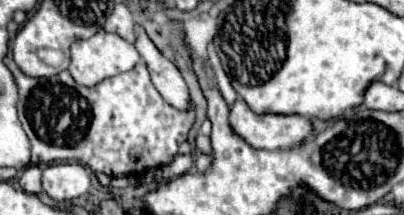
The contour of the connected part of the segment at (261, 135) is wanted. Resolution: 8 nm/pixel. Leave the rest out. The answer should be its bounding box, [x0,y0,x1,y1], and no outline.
[229,97,311,149]

